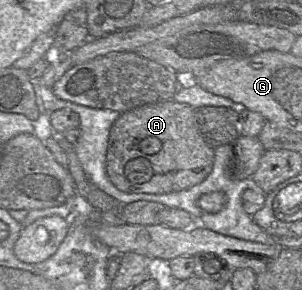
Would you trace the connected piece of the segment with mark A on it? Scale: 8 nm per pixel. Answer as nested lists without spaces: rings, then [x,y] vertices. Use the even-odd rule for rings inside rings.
[[[167,100],[125,111],[110,128],[106,152],[106,174],[125,193],[166,194],[189,189],[210,174],[214,148],[202,138],[195,108]]]

